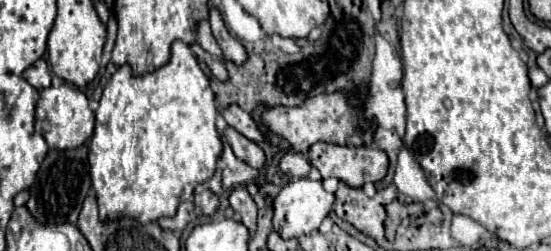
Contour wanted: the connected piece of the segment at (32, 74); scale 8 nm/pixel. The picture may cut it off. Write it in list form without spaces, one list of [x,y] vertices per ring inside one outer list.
[[[38,59],[32,67],[28,67],[24,71],[24,79],[34,85],[36,89],[46,89],[50,85],[50,73],[48,73],[48,65],[44,59]]]

